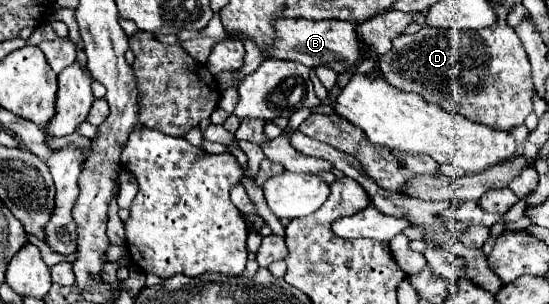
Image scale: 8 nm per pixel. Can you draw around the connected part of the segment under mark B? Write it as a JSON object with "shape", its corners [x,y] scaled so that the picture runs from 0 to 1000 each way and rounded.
{"shape":[[[503,63],[503,148],[495,181],[503,194],[525,194],[554,207],[557,220],[601,220],[612,240],[634,234],[656,194],[656,128],[648,128],[648,89],[634,69],[561,69],[561,63]]]}

